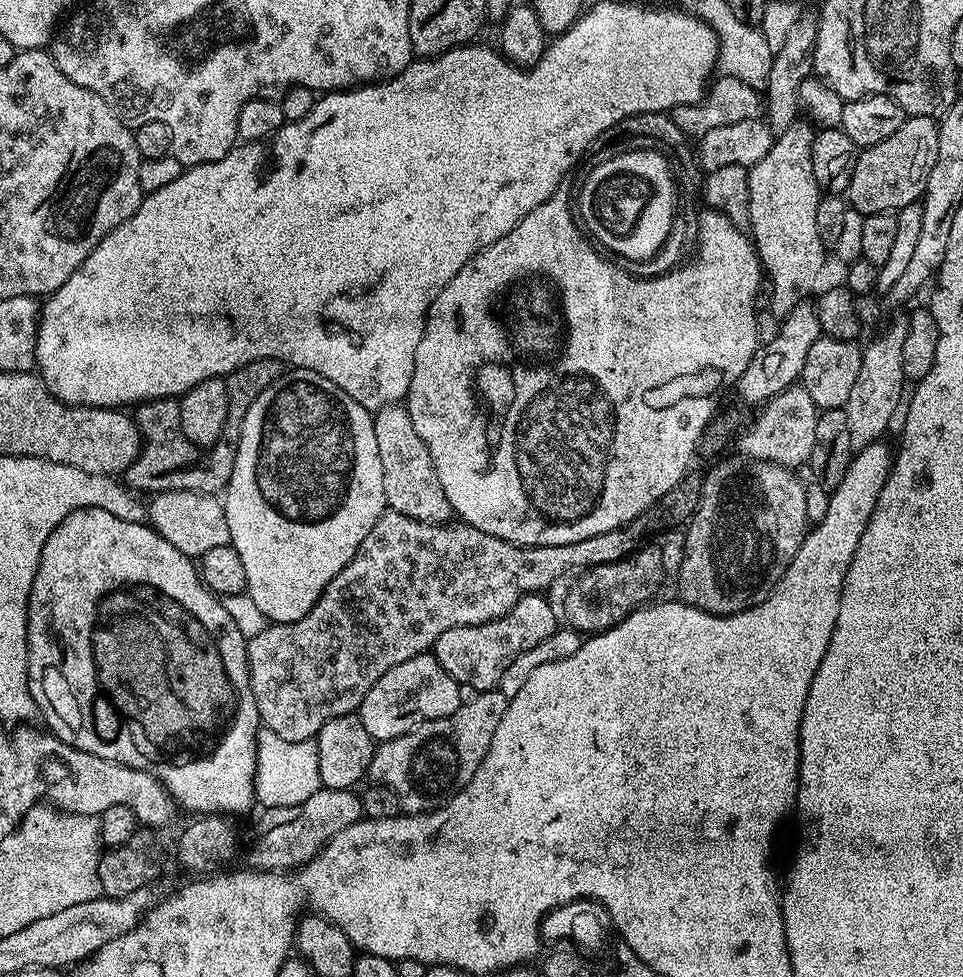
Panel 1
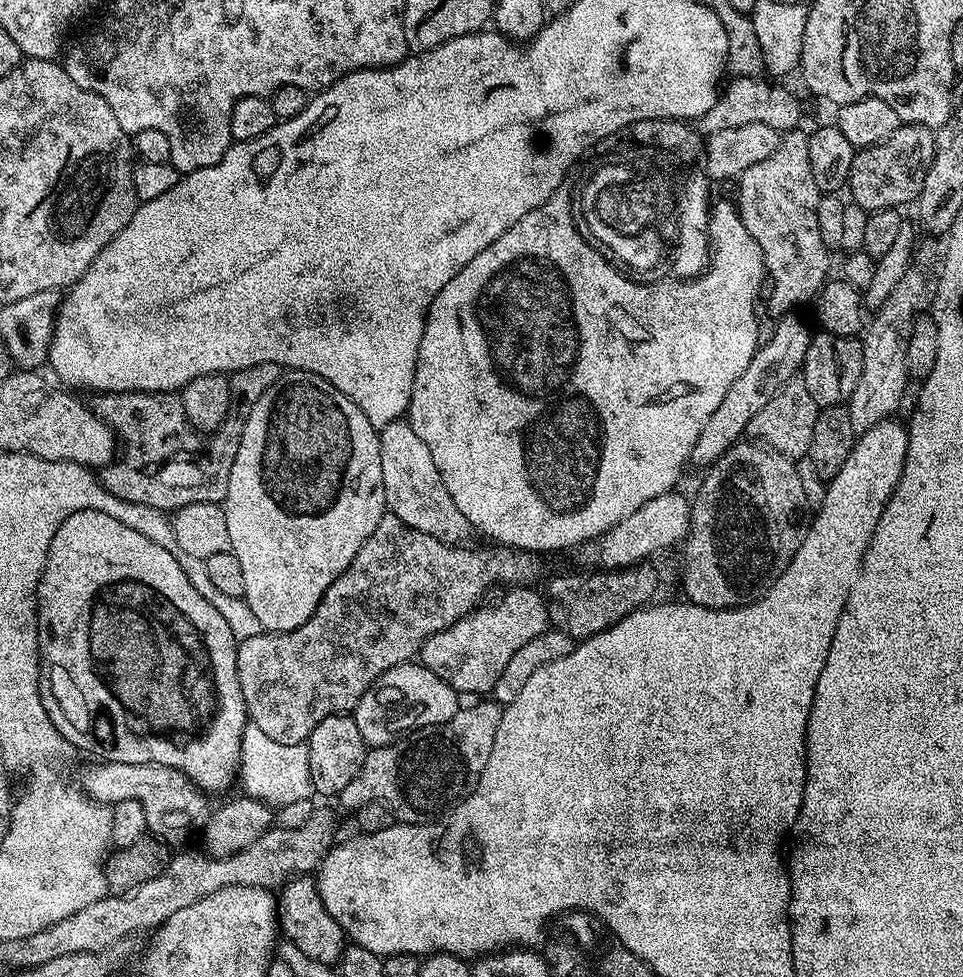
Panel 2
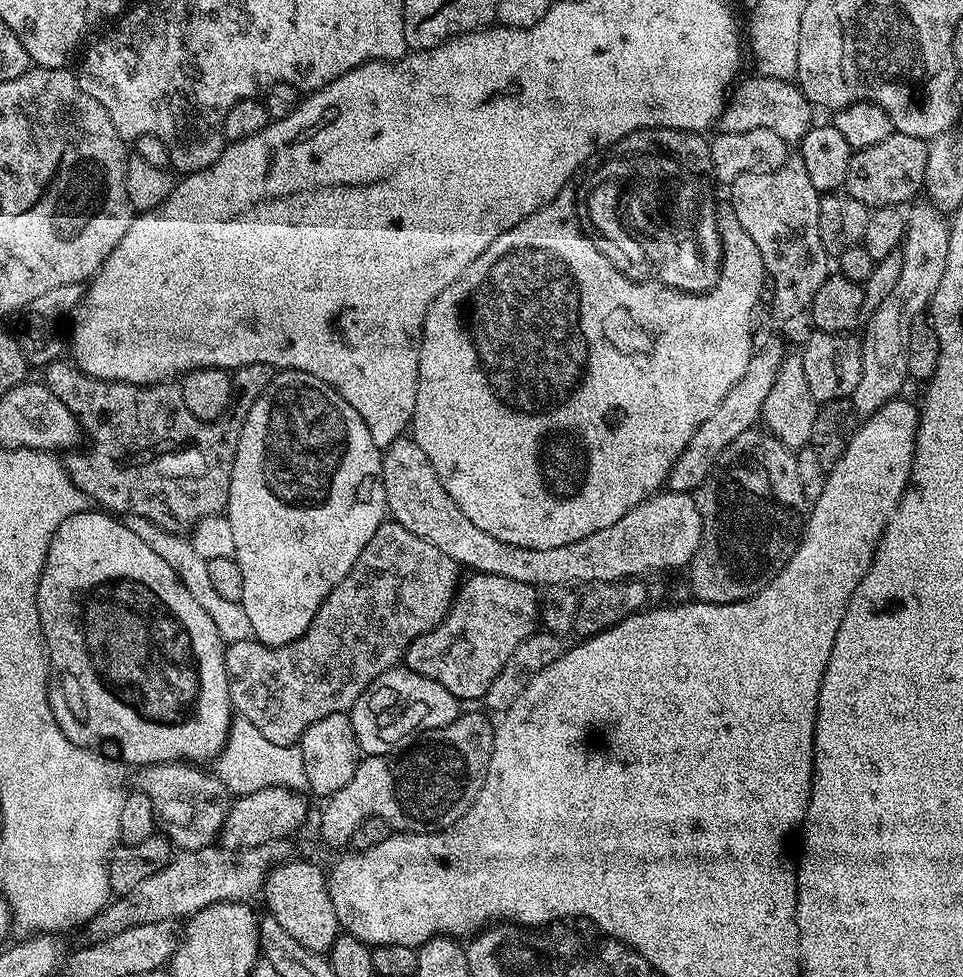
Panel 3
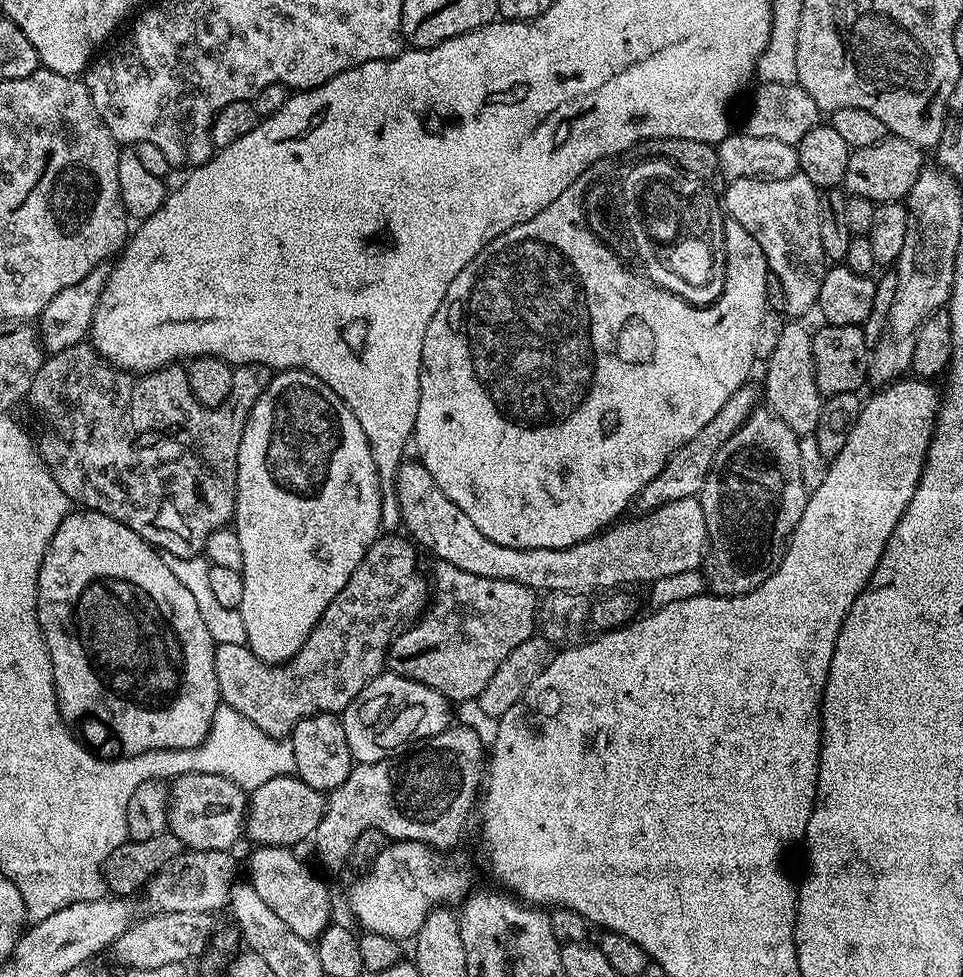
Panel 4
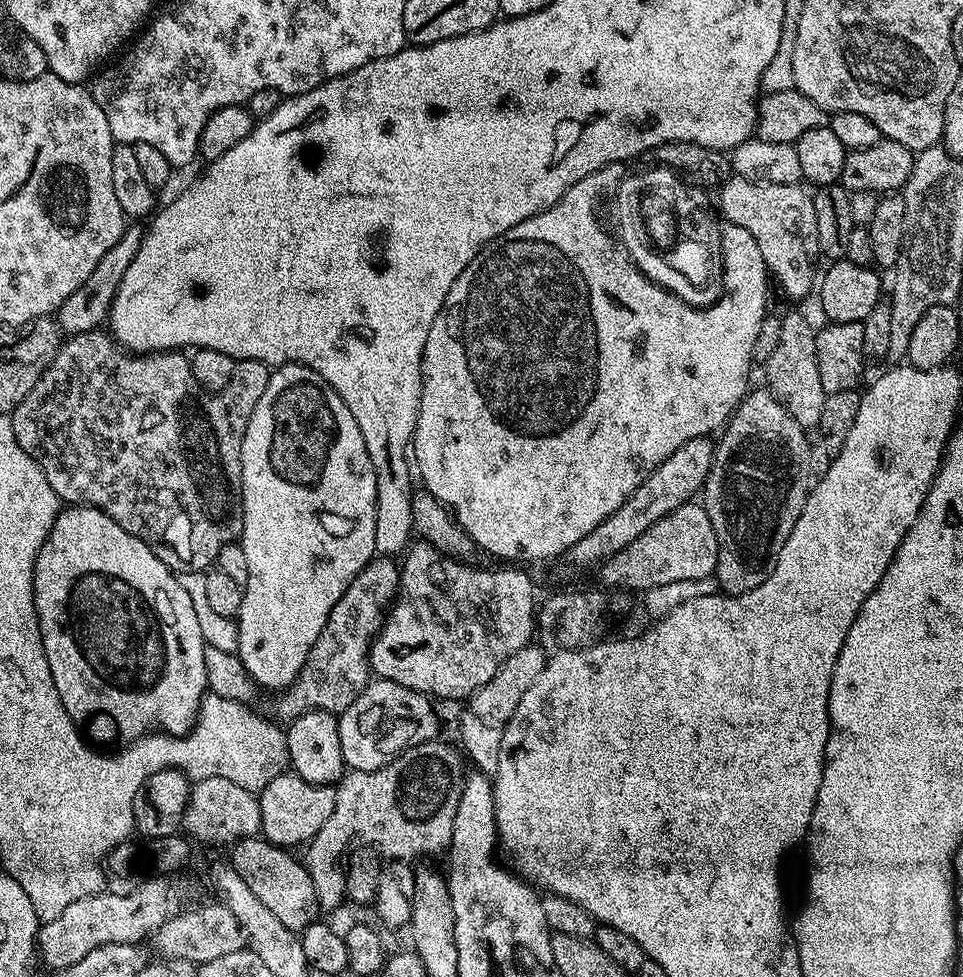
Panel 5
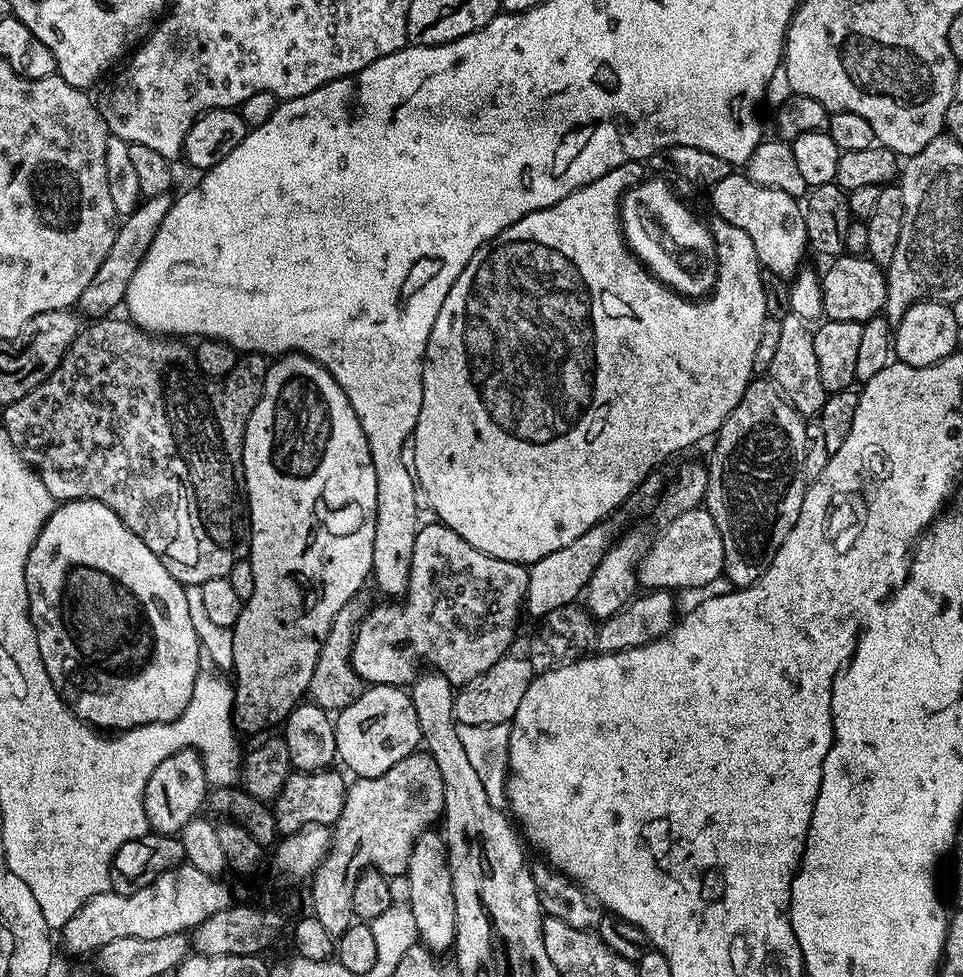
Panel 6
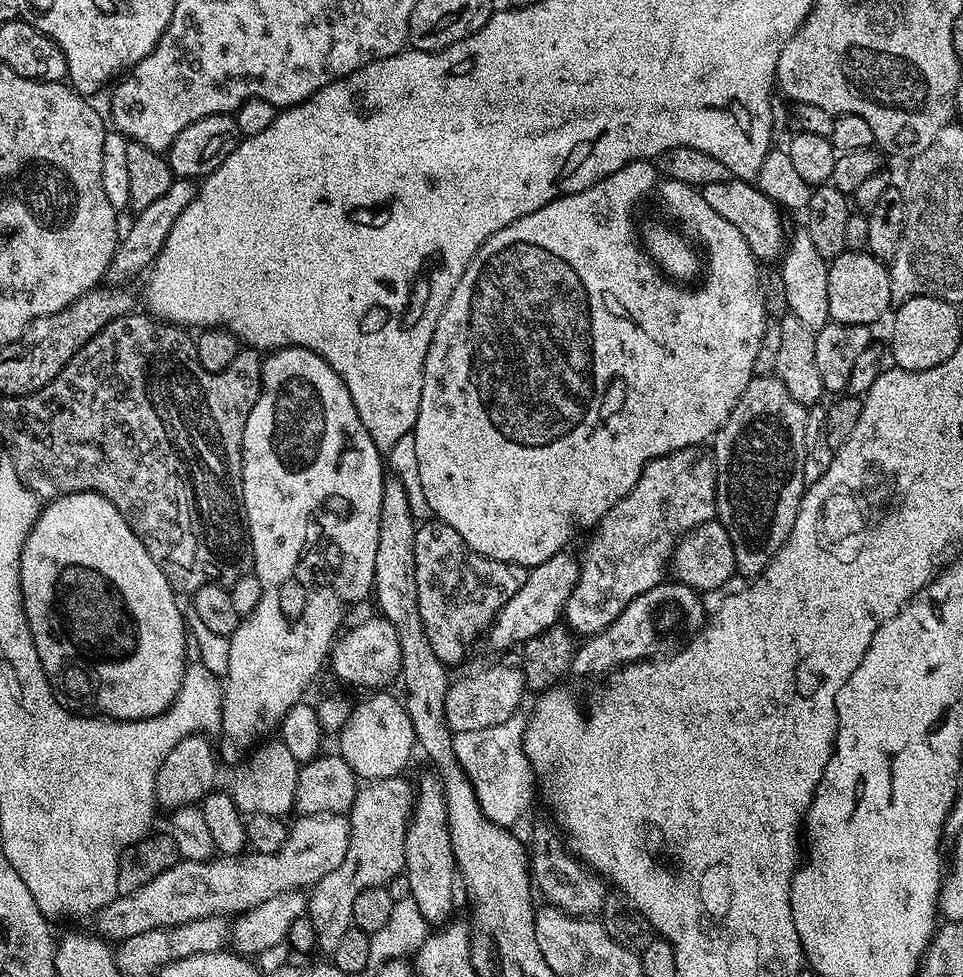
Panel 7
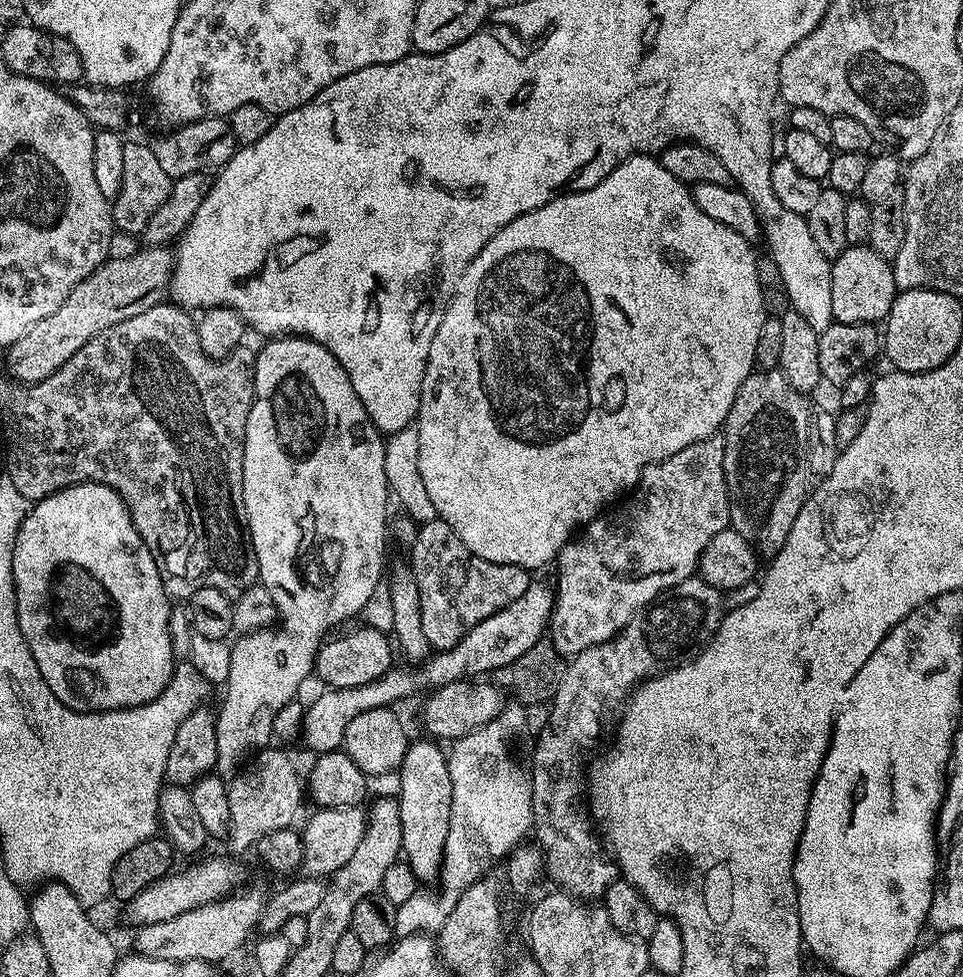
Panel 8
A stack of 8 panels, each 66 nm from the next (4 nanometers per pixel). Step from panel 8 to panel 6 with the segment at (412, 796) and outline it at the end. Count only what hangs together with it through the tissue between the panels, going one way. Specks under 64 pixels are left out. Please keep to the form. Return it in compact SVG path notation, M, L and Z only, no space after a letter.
M429 830L418 837L408 859L408 899L406 905L413 912L419 943L430 951L443 954L456 943L456 915L454 914L454 882L450 878L448 848L439 831Z

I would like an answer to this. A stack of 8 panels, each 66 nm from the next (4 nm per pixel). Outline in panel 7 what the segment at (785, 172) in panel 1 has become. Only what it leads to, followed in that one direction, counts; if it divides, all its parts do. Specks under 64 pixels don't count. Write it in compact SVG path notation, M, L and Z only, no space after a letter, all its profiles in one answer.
M729 178L722 182L705 184L702 188L706 203L726 222L732 223L742 238L750 246L750 250L756 255L757 261L779 261L786 251L786 232L784 236L784 220L780 205L774 203L755 183L747 180Z

